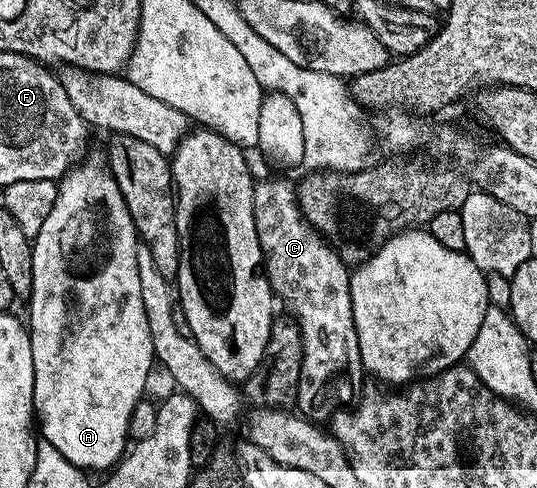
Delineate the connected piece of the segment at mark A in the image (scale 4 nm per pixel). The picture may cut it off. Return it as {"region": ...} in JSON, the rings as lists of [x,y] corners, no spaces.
{"region":[[[99,158],[93,159],[92,162],[85,162],[72,166],[63,175],[58,183],[56,202],[49,216],[45,216],[45,224],[41,224],[41,232],[37,232],[31,248],[33,284],[29,299],[29,305],[31,305],[29,333],[33,348],[33,400],[35,401],[37,430],[42,441],[53,444],[53,448],[57,448],[57,452],[61,452],[61,456],[65,456],[65,460],[69,460],[69,464],[73,464],[78,470],[107,472],[119,465],[120,459],[128,449],[131,417],[134,416],[135,405],[144,397],[143,389],[147,386],[151,365],[154,367],[157,359],[153,352],[153,340],[149,336],[149,320],[145,320],[145,304],[141,304],[141,280],[137,268],[137,248],[141,243],[136,235],[135,225],[129,216],[117,180],[111,175],[104,159],[103,162]]]}

